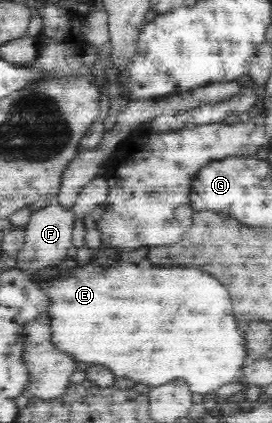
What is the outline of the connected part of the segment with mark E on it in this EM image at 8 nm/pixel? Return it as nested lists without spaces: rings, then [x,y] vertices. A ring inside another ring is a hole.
[[[121,262],[110,267],[107,271],[103,271],[101,275],[99,273],[99,271],[95,270],[95,267],[88,267],[85,264],[85,267],[81,267],[81,269],[77,267],[73,275],[43,283],[43,292],[51,295],[51,305],[46,308],[45,312],[51,319],[51,328],[54,329],[54,343],[57,345],[58,351],[73,355],[77,362],[88,366],[104,365],[112,371],[112,374],[117,379],[127,377],[127,379],[131,379],[135,383],[144,383],[151,388],[175,381],[175,379],[183,379],[189,384],[192,394],[199,393],[199,395],[203,395],[203,393],[209,393],[209,391],[215,392],[221,385],[224,386],[226,383],[231,383],[237,379],[239,369],[247,361],[247,359],[243,359],[245,357],[245,341],[239,335],[237,323],[233,319],[233,313],[231,313],[229,293],[213,275],[207,275],[207,273],[203,273],[199,269],[191,269],[191,267],[149,267],[149,269],[143,271],[137,265],[131,265],[131,263],[123,263],[121,265]]]

